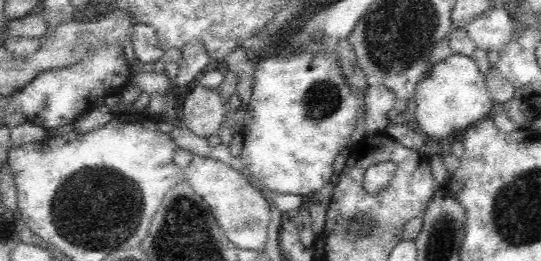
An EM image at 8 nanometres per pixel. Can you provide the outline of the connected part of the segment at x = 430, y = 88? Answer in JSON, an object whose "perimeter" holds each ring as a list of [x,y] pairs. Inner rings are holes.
{"perimeter":[[[454,53],[429,68],[429,72],[417,83],[413,99],[417,103],[414,118],[422,135],[439,142],[452,131],[461,134],[467,127],[488,118],[494,105],[487,92],[485,74],[479,70],[472,56]]]}

